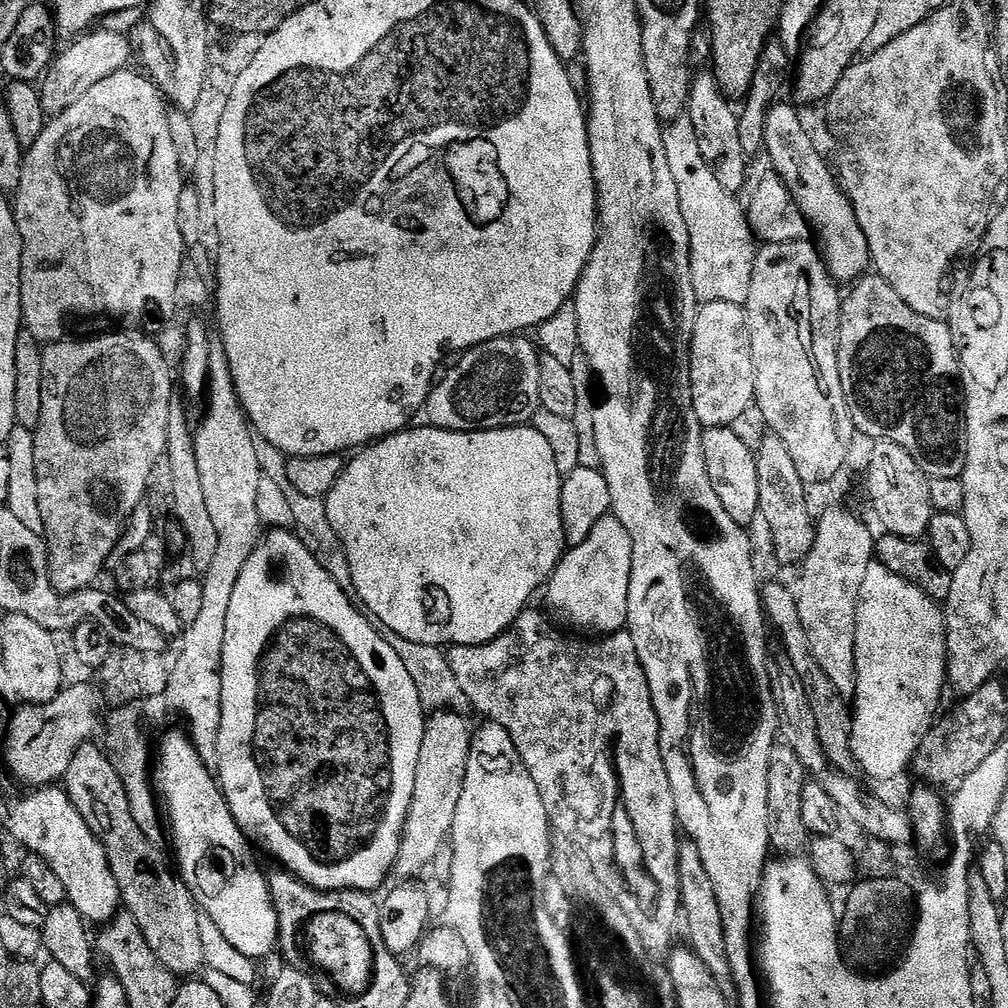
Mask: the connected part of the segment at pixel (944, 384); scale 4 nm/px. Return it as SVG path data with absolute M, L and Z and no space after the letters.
M865 274L849 288L852 289L849 290L848 294L846 292L846 295L841 299L840 341L837 354L842 386L845 388L845 396L848 399L854 422L856 423L856 431L863 433L865 437L871 438L876 442L889 440L898 446L902 446L920 463L921 470L932 480L937 480L938 478L961 479L964 475L966 454L968 453L964 430L966 404L962 399L960 385L960 357L956 347L956 338L952 334L951 327L944 320L926 318L922 314L910 310L910 306L906 306L906 302L894 290L894 286L890 286L890 282L886 282L886 278L882 278L878 274Z

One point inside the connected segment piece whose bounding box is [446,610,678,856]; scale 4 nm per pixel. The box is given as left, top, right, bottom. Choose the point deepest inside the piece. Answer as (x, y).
(579, 717)

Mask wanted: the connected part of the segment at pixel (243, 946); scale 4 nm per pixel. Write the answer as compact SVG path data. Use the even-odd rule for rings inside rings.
M172 732L161 742L160 761L154 764L154 784L163 807L164 804L168 807L166 824L176 847L178 876L197 909L208 915L207 923L218 926L222 938L238 954L260 962L278 948L280 927L276 903L268 889L265 869L260 869L252 853L249 837L232 816L210 768L209 772L195 746L182 733Z

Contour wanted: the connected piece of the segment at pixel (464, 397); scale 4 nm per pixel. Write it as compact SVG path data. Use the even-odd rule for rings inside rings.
M520 334L499 336L463 353L457 359L460 361L445 376L443 373L428 393L427 423L451 432L485 432L527 425L541 409L538 390L541 353L531 339L524 339L528 338Z

